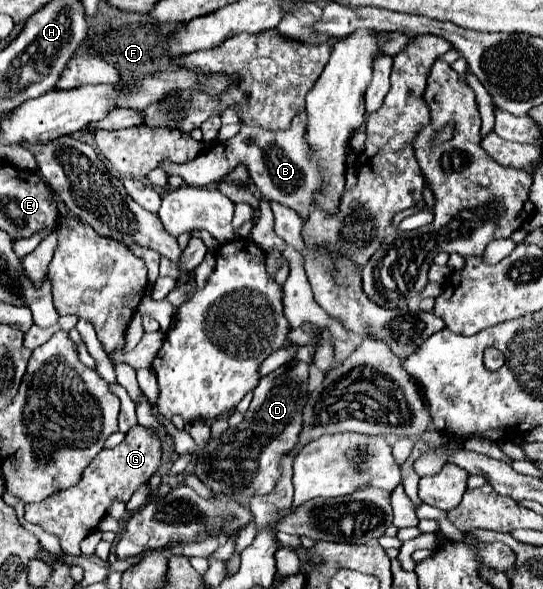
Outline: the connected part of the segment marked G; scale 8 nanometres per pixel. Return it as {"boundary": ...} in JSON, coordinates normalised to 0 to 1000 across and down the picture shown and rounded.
{"boundary":[[[249,722],[215,759],[190,762],[186,769],[179,769],[179,776],[153,800],[153,810],[142,823],[109,834],[76,854],[46,857],[46,881],[79,895],[87,905],[105,908],[112,915],[116,935],[123,942],[145,946],[149,919],[179,898],[204,851],[208,847],[238,851],[245,834],[256,823],[271,820],[293,793],[297,793],[297,749],[289,735],[282,728]]]}

